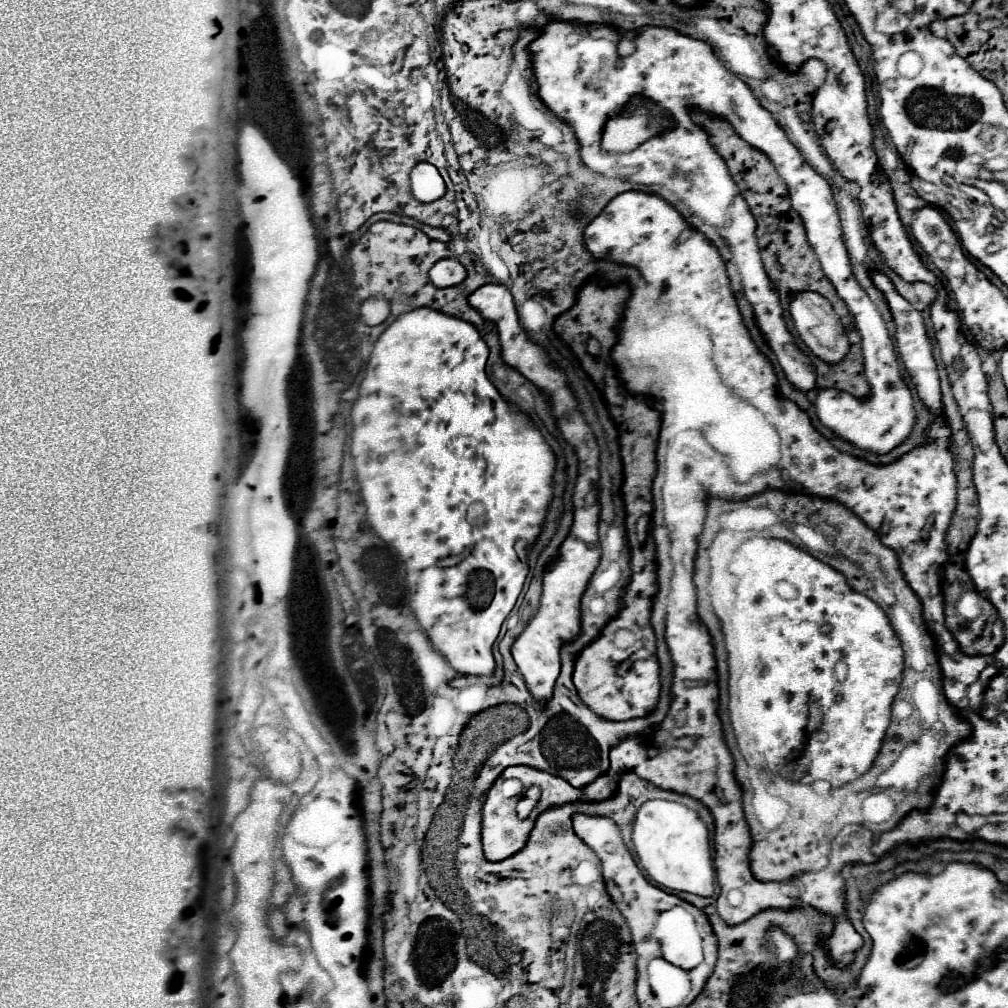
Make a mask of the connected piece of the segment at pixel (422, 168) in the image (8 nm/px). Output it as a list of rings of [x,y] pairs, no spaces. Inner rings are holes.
[[[418,162],[410,172],[410,192],[418,202],[436,202],[446,194],[444,178],[430,162]]]

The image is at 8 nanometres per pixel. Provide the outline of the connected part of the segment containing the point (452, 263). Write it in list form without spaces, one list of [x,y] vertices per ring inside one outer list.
[[[448,258],[448,260],[440,260],[432,266],[430,270],[430,280],[440,286],[440,288],[448,288],[448,286],[458,286],[460,282],[466,280],[466,270],[464,266],[456,260],[456,258]]]

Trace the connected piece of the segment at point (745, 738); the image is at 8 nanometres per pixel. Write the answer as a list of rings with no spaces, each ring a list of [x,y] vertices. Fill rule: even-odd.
[[[758,536],[750,538],[748,542],[738,547],[735,557],[736,564],[731,564],[728,571],[734,552],[730,554],[724,552],[722,538],[714,540],[710,548],[710,564],[712,564],[710,598],[712,598],[712,608],[716,610],[716,616],[722,620],[722,630],[726,634],[732,726],[736,730],[742,756],[746,758],[748,766],[760,772],[778,772],[778,766],[788,764],[788,750],[804,750],[808,740],[806,724],[810,716],[808,698],[818,696],[820,702],[824,702],[824,726],[822,730],[814,732],[816,740],[822,740],[826,734],[830,734],[830,722],[832,722],[832,740],[840,744],[840,774],[834,776],[830,782],[832,786],[842,786],[846,782],[856,780],[872,766],[882,746],[884,732],[890,724],[890,706],[902,682],[902,670],[904,670],[902,648],[884,610],[868,596],[858,594],[848,586],[848,584],[870,584],[870,580],[866,578],[864,570],[850,560],[830,558],[822,552],[814,552],[812,558],[804,550],[782,540],[764,540]],[[780,580],[794,584],[798,596],[792,600],[780,598],[776,592],[776,584]],[[822,622],[828,622],[832,626],[828,638],[820,632]],[[838,662],[846,664],[844,680],[836,676]]]

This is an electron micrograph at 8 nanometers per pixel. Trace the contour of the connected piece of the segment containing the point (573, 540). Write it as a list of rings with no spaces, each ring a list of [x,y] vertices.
[[[584,494],[580,502],[574,500],[574,526],[564,544],[560,546],[558,562],[552,566],[550,572],[544,574],[544,592],[540,598],[540,608],[512,646],[512,656],[518,664],[518,670],[522,672],[526,686],[534,696],[536,708],[540,710],[550,702],[556,680],[560,676],[560,648],[568,642],[574,642],[582,632],[582,616],[580,616],[582,594],[586,592],[590,576],[598,568],[602,556],[598,538],[600,504],[586,506],[586,496],[588,494]]]

